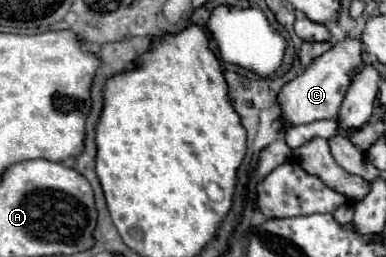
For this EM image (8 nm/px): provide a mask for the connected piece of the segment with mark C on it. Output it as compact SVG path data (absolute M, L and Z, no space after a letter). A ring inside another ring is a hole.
M348 35L344 41L332 45L322 57L318 57L300 77L284 85L284 89L278 95L284 125L302 125L312 123L320 119L336 119L342 99L352 83L354 71L362 65L362 41L356 35Z

